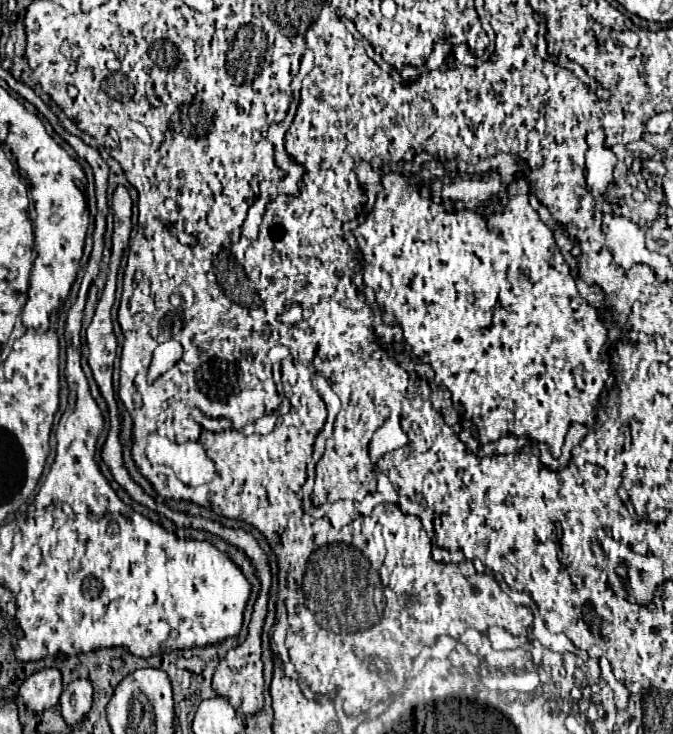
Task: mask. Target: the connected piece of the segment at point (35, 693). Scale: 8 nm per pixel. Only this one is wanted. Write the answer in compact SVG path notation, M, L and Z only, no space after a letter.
M44 668L24 678L18 694L32 712L42 712L58 704L62 694L62 674L58 668Z

